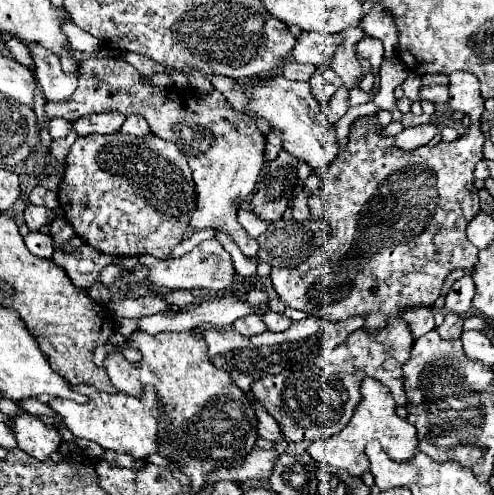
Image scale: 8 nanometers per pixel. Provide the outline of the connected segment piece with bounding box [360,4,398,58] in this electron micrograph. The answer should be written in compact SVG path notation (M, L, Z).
M382 4L372 6L360 26L364 28L364 32L366 32L367 35L382 38L382 44L384 44L384 48L386 48L384 58L396 56L396 52L398 52L396 22L394 22L392 14L388 14L388 10L386 10Z

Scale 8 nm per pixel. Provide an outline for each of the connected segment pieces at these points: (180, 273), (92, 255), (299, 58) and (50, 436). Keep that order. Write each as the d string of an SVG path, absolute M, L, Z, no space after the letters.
M214 238L198 244L192 252L184 254L182 258L156 260L152 256L142 256L142 264L148 268L148 286L152 290L194 290L194 288L206 288L206 290L220 292L220 290L232 288L232 278L236 274L232 256Z
M82 244L78 252L74 254L60 254L58 250L53 252L52 260L64 268L72 284L80 290L88 290L94 284L100 284L100 272L104 266L112 264L112 256L104 256L96 250L90 250L88 244Z
M302 32L296 38L296 46L292 48L292 58L300 64L328 66L334 58L334 50L344 42L340 36L326 36L320 32Z
M24 412L22 416L14 416L12 428L16 432L18 448L40 462L48 460L50 454L58 450L62 440L58 430L46 426L44 422L38 420L38 416L28 412Z

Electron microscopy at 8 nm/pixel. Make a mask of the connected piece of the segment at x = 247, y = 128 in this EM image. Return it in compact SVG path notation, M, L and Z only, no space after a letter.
M86 58L80 66L76 92L66 102L48 102L44 106L48 118L66 118L72 122L104 110L118 110L126 116L140 114L156 136L174 142L188 158L196 182L198 206L190 220L192 228L222 230L234 238L244 256L258 258L258 242L248 238L246 230L236 220L238 206L234 204L236 198L242 202L254 190L264 162L266 136L250 116L234 110L218 90L202 96L192 88L154 88L146 84L146 76L122 58Z

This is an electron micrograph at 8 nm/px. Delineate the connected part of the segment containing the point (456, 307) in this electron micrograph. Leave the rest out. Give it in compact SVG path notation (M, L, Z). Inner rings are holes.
M462 276L460 280L454 282L454 288L446 294L446 304L444 308L454 312L454 314L468 314L472 308L472 298L476 294L476 286L472 276Z

